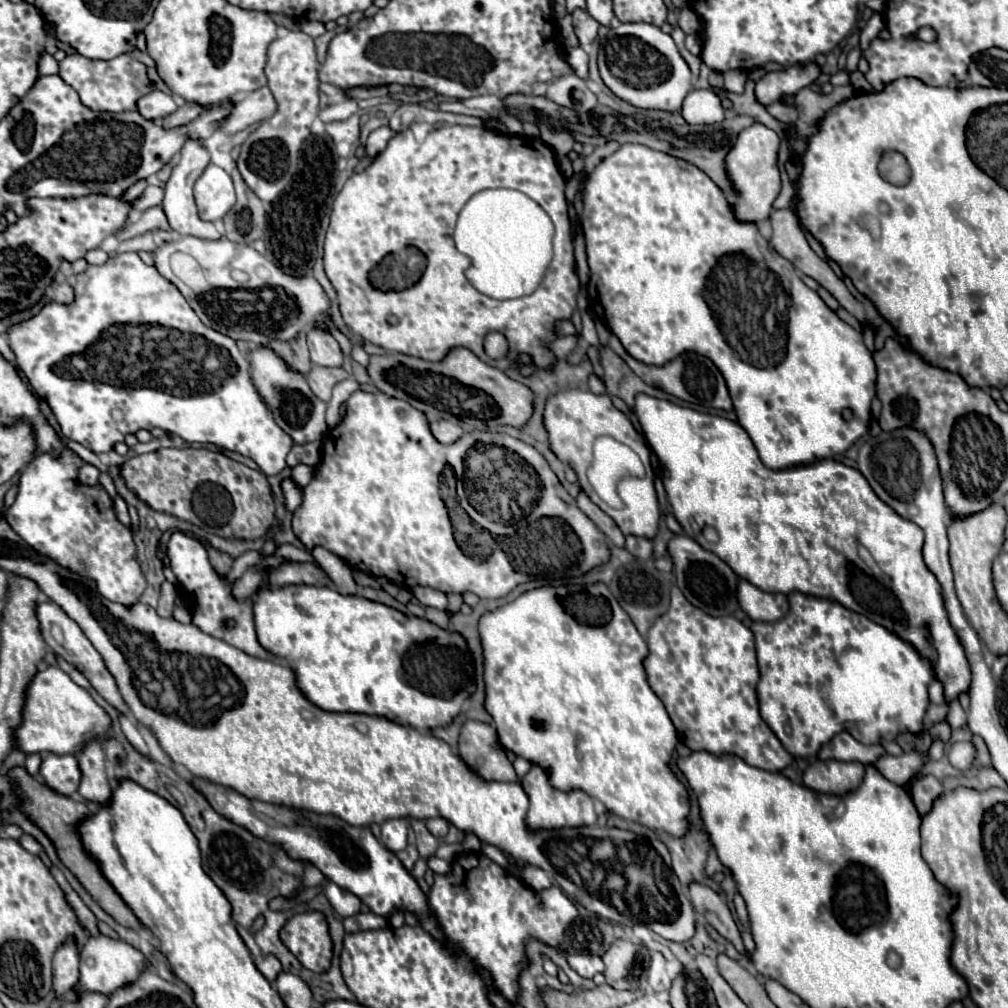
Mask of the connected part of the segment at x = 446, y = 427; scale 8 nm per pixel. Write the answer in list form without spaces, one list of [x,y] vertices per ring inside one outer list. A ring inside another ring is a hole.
[[[449,412],[448,419],[442,419],[441,417],[430,425],[430,429],[432,429],[434,437],[436,437],[440,443],[446,443],[446,445],[458,441],[458,439],[462,437],[462,433],[464,433],[464,429],[462,429],[457,422],[454,422],[454,415]]]

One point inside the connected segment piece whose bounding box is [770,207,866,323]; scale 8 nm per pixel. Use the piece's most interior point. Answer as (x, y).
(787, 239)

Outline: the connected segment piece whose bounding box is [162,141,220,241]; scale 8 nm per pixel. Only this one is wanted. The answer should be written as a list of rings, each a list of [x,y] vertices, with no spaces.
[[[186,141],[186,145],[182,147],[182,159],[180,163],[174,167],[166,187],[164,187],[164,201],[162,201],[162,207],[164,207],[164,213],[168,217],[168,223],[174,231],[178,231],[180,235],[192,235],[192,237],[198,237],[198,239],[208,239],[208,241],[216,241],[220,239],[220,233],[216,229],[216,225],[212,221],[202,221],[200,219],[200,213],[196,209],[196,201],[194,201],[194,195],[192,195],[192,185],[194,181],[202,175],[202,171],[206,169],[206,165],[210,163],[210,155],[206,153],[206,149],[202,147],[202,141]]]

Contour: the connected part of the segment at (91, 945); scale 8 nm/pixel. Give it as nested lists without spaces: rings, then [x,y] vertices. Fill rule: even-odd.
[[[106,935],[88,937],[88,941],[86,941],[86,945],[80,953],[80,979],[78,979],[78,985],[80,985],[82,991],[98,991],[98,993],[112,995],[114,989],[134,981],[148,967],[150,967],[148,959],[138,949],[128,945],[126,941],[116,941],[116,939],[110,939]]]

